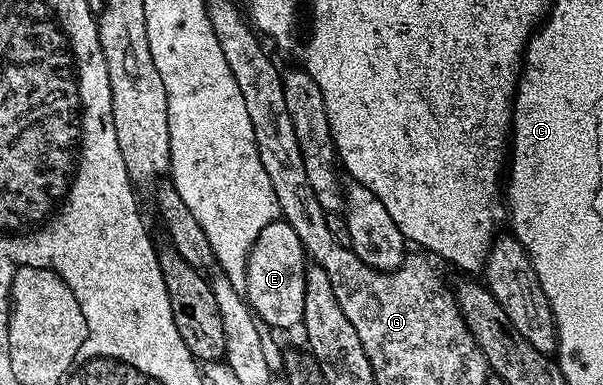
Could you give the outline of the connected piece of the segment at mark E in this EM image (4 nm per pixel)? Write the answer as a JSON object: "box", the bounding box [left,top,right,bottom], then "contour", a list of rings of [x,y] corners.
{"box":[242,219,306,329],"contour":[[[279,219],[264,227],[247,253],[242,280],[244,299],[263,326],[290,329],[301,324],[305,266],[306,250],[290,224]]]}

